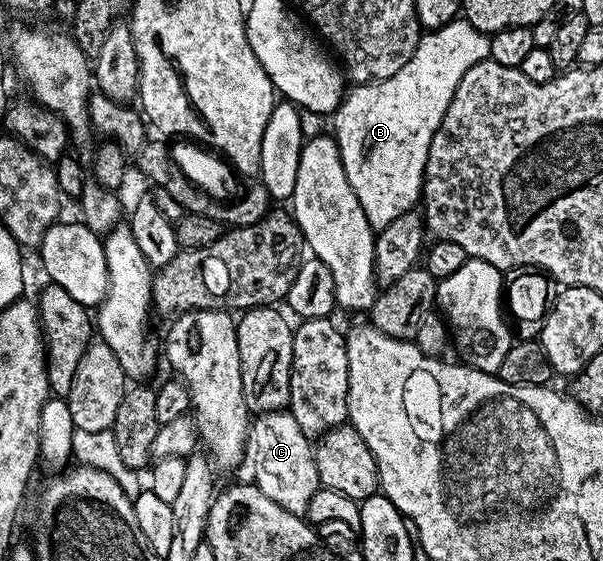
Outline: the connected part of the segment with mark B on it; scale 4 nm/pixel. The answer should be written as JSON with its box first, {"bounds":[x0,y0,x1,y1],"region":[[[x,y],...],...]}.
{"bounds":[331,16,490,231],"region":[[[458,16],[446,26],[422,33],[411,60],[395,76],[387,76],[382,82],[354,85],[332,113],[331,137],[337,142],[343,172],[374,231],[387,228],[391,220],[418,205],[431,140],[455,96],[455,88],[459,88],[459,80],[463,80],[463,72],[489,58],[489,40],[490,35],[479,32],[464,16]]]}

